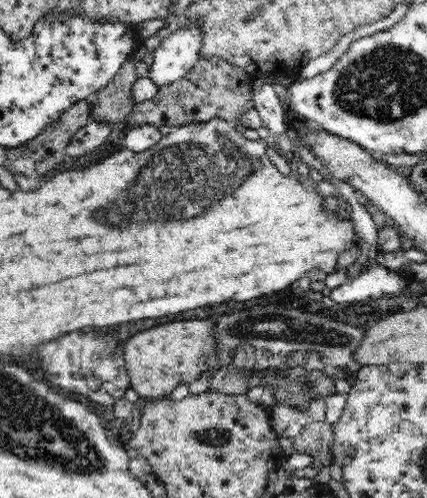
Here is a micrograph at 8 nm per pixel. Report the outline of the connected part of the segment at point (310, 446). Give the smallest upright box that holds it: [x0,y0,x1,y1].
[291,421,333,467]

